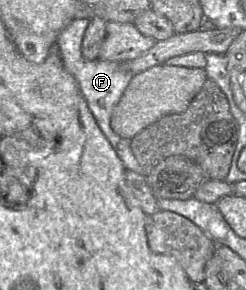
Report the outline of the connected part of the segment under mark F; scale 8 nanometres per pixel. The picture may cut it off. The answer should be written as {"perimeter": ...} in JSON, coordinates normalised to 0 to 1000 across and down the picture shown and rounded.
{"perimeter":[[[325,62],[293,69],[244,114],[232,138],[232,169],[264,238],[313,283],[317,303],[341,334],[354,366],[382,403],[398,438],[467,517],[496,555],[508,586],[577,603],[577,583],[561,566],[537,514],[533,486],[476,466],[447,438],[451,393],[488,345],[528,276],[549,255],[512,234],[504,217],[451,214],[415,203],[350,207],[333,190],[333,141],[366,66]]]}

